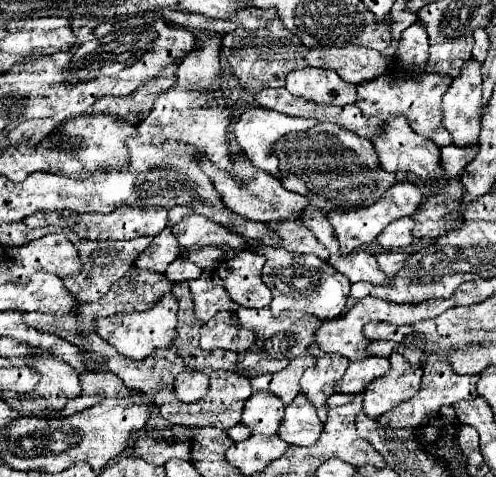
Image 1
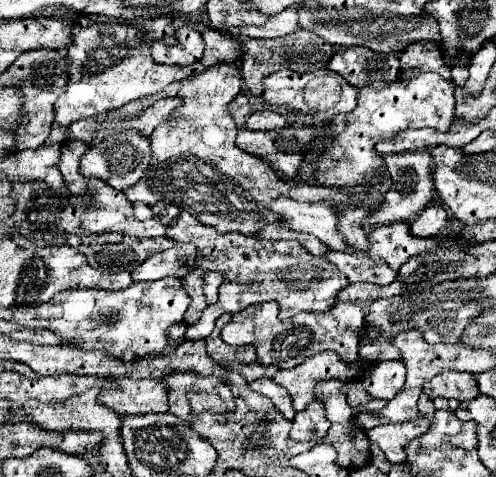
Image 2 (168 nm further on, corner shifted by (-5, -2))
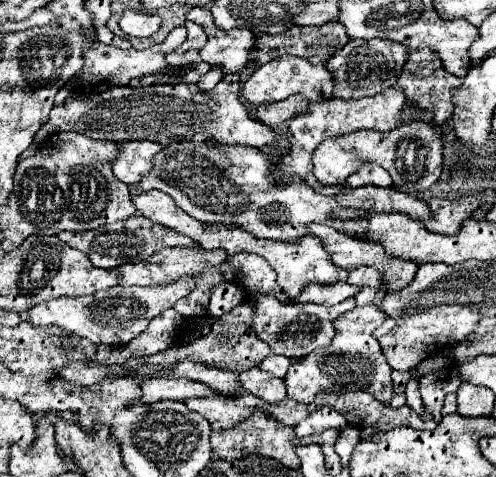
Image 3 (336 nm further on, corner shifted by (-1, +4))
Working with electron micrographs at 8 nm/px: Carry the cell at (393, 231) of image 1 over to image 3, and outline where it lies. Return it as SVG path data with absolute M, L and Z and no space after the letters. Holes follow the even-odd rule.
M464 196L460 200L430 198L426 204L430 208L430 218L422 220L422 224L430 232L440 232L440 234L454 234L454 232L458 232L460 224L478 206L478 202L476 202L474 196Z

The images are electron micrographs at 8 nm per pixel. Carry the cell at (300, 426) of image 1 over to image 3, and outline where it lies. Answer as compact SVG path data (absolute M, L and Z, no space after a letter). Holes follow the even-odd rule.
M324 406L316 412L312 412L312 416L306 416L296 428L294 428L294 434L298 438L304 438L304 436L312 436L316 432L322 432L322 430L328 430L328 428L338 428L338 430L344 430L348 426L346 418L336 412L334 408L330 406Z

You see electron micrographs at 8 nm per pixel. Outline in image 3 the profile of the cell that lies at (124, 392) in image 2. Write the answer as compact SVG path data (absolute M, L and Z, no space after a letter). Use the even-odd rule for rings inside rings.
M148 378L148 380L144 380L142 400L146 404L152 404L158 400L186 400L192 396L212 396L212 394L216 394L216 392L212 392L212 388L208 388L206 384L200 384L200 382L194 382L194 380Z

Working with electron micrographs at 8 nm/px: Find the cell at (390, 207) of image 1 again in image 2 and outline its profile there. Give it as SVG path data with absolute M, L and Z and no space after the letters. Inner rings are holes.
M408 150L408 152L398 152L398 154L386 154L384 160L386 160L386 168L388 168L390 180L392 180L388 200L378 212L374 212L366 218L364 228L382 226L384 222L406 222L412 216L416 216L418 212L422 212L434 198L434 178L432 178L434 162L432 162L432 154L428 150L416 150L416 152Z

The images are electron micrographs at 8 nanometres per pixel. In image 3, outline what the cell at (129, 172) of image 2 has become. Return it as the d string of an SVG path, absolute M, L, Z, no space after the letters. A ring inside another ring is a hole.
M132 140L128 144L120 144L120 152L116 160L112 160L112 170L118 180L124 184L136 184L152 170L152 156L160 152L162 146L158 142L148 140Z

